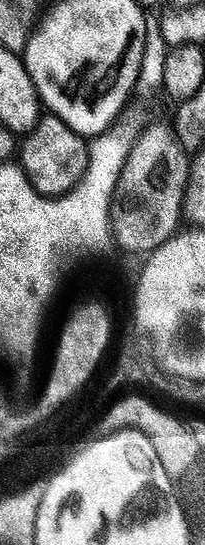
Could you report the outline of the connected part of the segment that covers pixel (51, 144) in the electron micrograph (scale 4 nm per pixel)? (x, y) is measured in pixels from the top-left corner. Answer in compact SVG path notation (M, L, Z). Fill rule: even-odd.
M54 116L40 117L31 133L22 139L21 158L22 154L21 169L31 181L31 187L52 200L70 194L82 182L90 162L88 139Z

